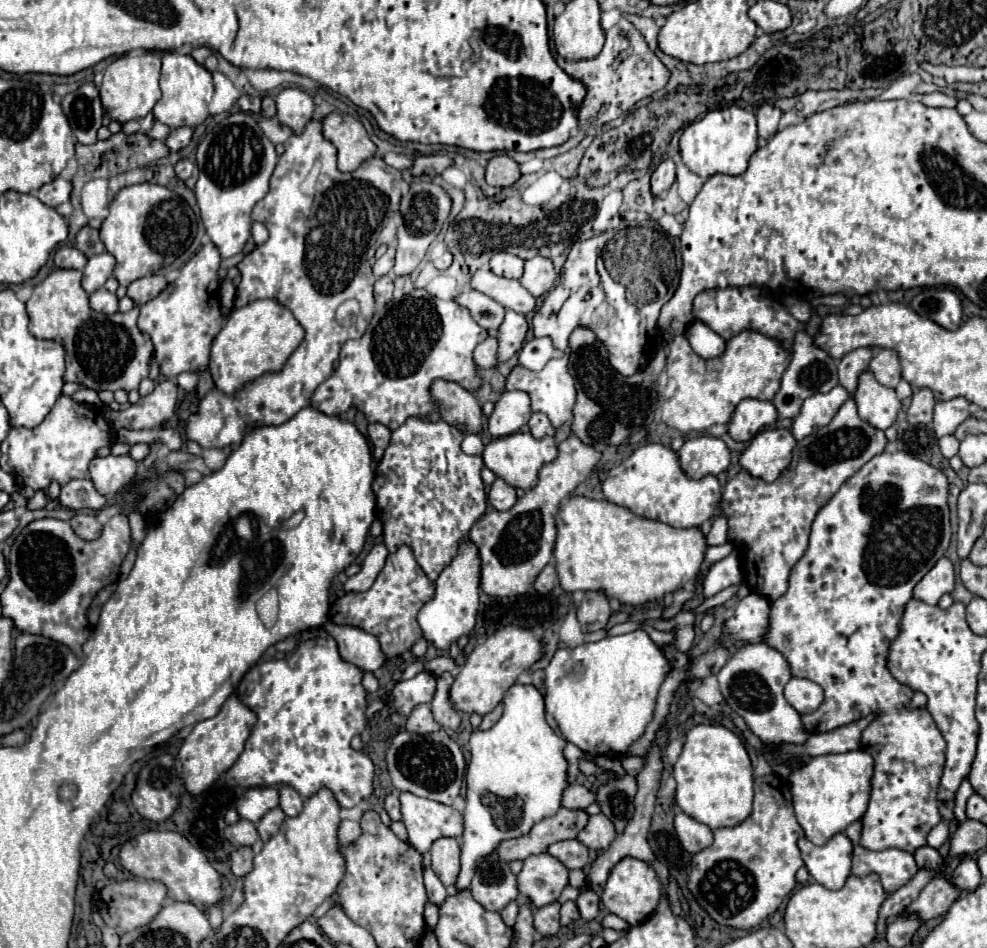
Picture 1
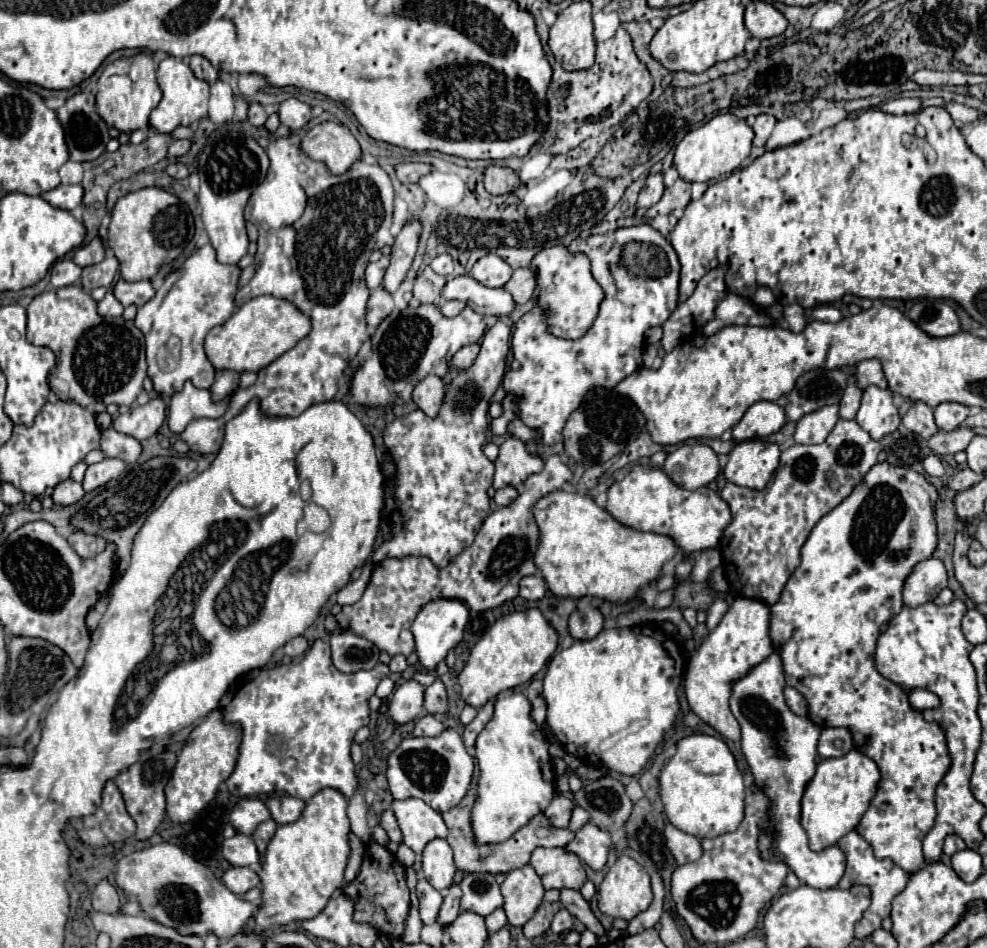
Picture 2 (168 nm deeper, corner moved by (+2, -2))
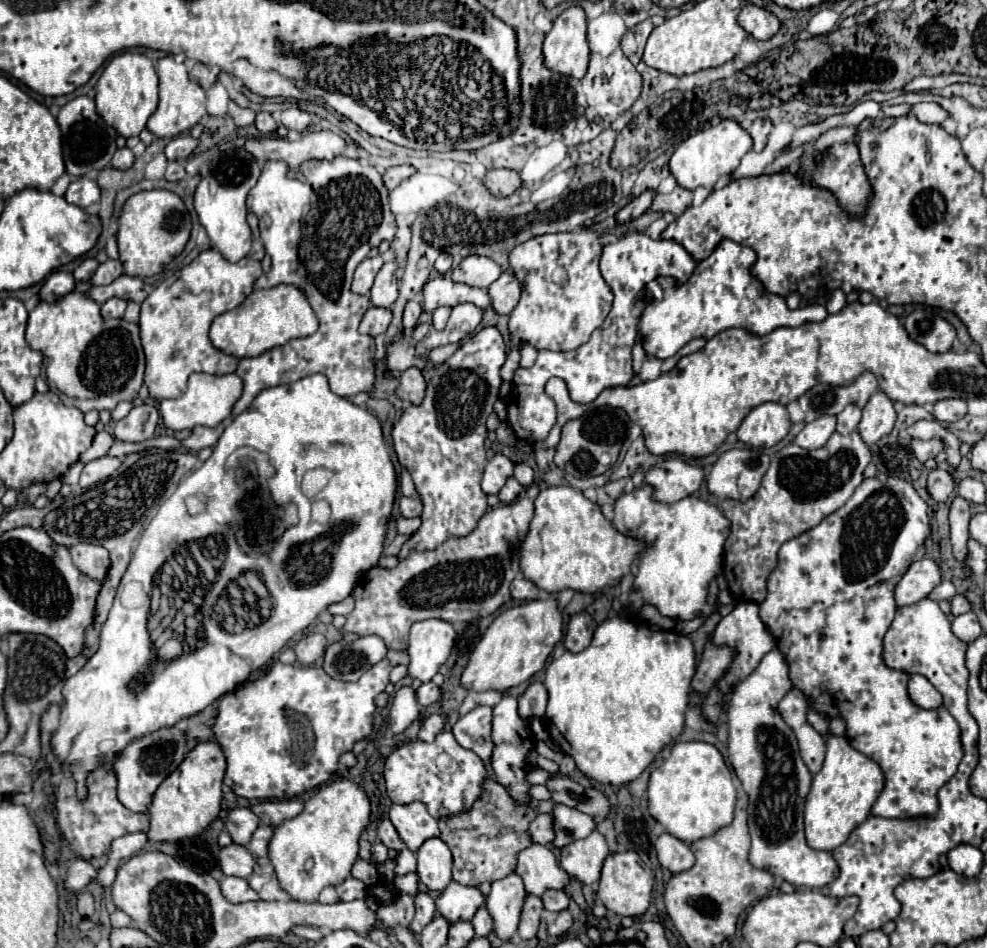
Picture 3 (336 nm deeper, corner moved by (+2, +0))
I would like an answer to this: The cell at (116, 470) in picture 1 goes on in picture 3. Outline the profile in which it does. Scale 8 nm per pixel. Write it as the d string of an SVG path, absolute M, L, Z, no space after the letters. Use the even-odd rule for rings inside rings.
M104 456L104 458L98 458L98 460L92 460L84 466L82 474L80 474L80 486L82 488L88 488L96 482L102 482L102 480L108 480L118 468L120 468L120 458L110 458L110 456Z

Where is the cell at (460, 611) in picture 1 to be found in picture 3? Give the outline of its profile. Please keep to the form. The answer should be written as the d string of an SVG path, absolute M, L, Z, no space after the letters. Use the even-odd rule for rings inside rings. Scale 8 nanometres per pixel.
M424 620L410 628L408 640L408 676L420 682L430 682L438 668L448 660L454 646L454 626L444 620Z

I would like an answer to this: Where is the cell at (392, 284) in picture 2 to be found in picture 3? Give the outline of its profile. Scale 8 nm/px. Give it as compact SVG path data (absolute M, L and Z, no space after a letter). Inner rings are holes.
M386 262L380 268L380 272L376 274L376 280L374 280L372 290L370 290L370 304L372 306L390 308L392 302L398 298L398 284L396 284L394 270L396 270L396 264Z

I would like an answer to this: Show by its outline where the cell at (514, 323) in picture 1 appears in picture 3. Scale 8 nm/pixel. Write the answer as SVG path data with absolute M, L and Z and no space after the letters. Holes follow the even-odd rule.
M482 328L472 338L468 338L460 348L438 366L432 366L430 370L424 370L426 380L426 396L424 400L416 404L408 404L402 412L402 418L392 428L394 438L394 450L398 454L398 462L410 472L418 492L420 500L424 504L422 512L422 526L418 532L412 534L412 538L402 546L400 558L404 558L410 550L434 550L450 536L468 536L480 516L486 512L486 494L480 488L482 472L486 466L486 418L492 414L492 406L498 400L498 390L502 384L500 368L506 362L506 346L502 340L502 334L498 328Z

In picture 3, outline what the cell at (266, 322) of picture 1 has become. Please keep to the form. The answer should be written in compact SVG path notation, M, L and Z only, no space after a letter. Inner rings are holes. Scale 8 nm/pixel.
M278 284L266 290L254 290L240 306L216 316L210 328L210 340L222 352L242 358L260 356L270 348L282 346L292 338L310 336L316 330L318 318L304 292L292 284Z

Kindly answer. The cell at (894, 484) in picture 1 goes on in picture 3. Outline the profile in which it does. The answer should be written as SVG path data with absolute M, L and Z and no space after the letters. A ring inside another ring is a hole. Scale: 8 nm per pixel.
M874 476L874 478L868 478L864 480L856 492L848 498L848 502L836 510L834 514L826 516L818 526L802 532L800 536L796 536L794 540L788 540L782 544L782 548L778 550L778 564L776 568L768 574L768 594L766 594L766 600L760 604L760 618L762 622L766 624L766 628L770 630L770 634L776 638L776 644L778 648L784 652L788 664L790 664L790 676L792 676L792 682L798 690L802 690L806 696L814 698L814 704L816 704L816 710L822 712L822 714L828 714L830 718L834 716L842 716L846 720L846 738L848 742L858 750L862 752L864 756L872 758L884 772L884 778L886 778L886 784L884 784L884 790L882 794L878 796L874 808L872 808L872 814L874 816L882 816L882 818L912 818L912 816L932 816L938 808L938 800L936 800L936 792L938 788L942 788L942 784L946 784L946 780L950 780L964 756L964 748L962 742L960 742L960 728L956 724L956 720L950 716L950 712L940 706L940 708L934 708L934 710L924 710L920 706L916 706L908 692L906 692L906 678L908 674L902 672L902 670L894 670L894 668L888 668L884 664L884 658L882 658L882 640L884 640L884 634L886 630L890 628L892 620L894 620L894 614L896 614L896 604L894 604L894 588L898 584L898 580L906 574L908 566L916 560L920 560L924 556L924 540L926 536L930 536L930 522L928 522L928 514L926 514L926 502L918 496L918 492L912 488L910 482L906 480L900 480L900 478L894 478L894 476Z

